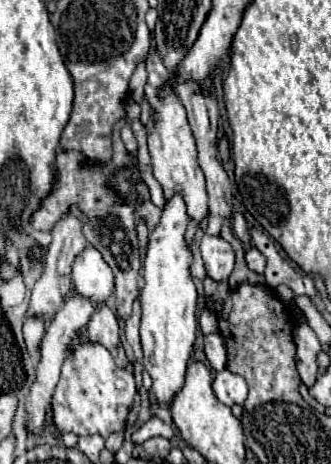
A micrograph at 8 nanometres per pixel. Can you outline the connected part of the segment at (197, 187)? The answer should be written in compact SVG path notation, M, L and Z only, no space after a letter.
M151 48L149 56L147 56L147 74L149 74L149 78L147 78L147 84L145 84L145 96L147 96L147 100L153 108L153 116L155 116L155 122L151 124L149 134L147 134L153 176L161 184L165 198L171 198L171 194L175 194L175 190L179 190L179 194L183 194L183 200L185 200L185 206L187 206L187 216L191 220L195 220L197 224L201 224L201 220L209 214L207 192L205 192L205 176L203 176L203 172L197 164L195 138L191 134L191 126L187 122L185 108L183 108L181 100L177 98L177 94L167 96L165 100L157 98L159 88L169 80L171 72L163 66L155 48Z

